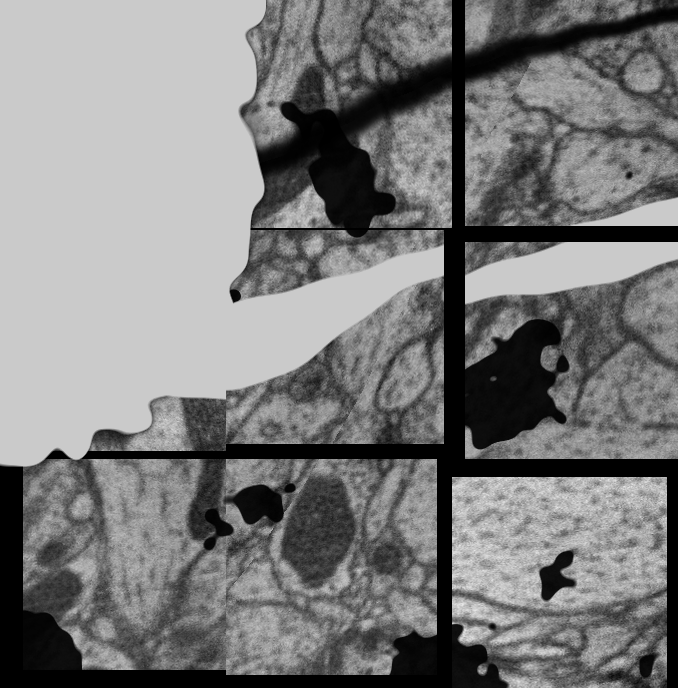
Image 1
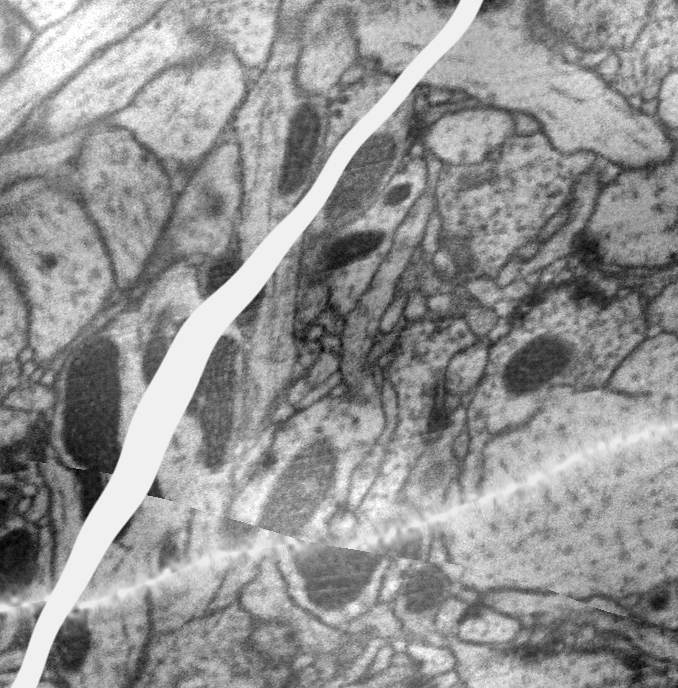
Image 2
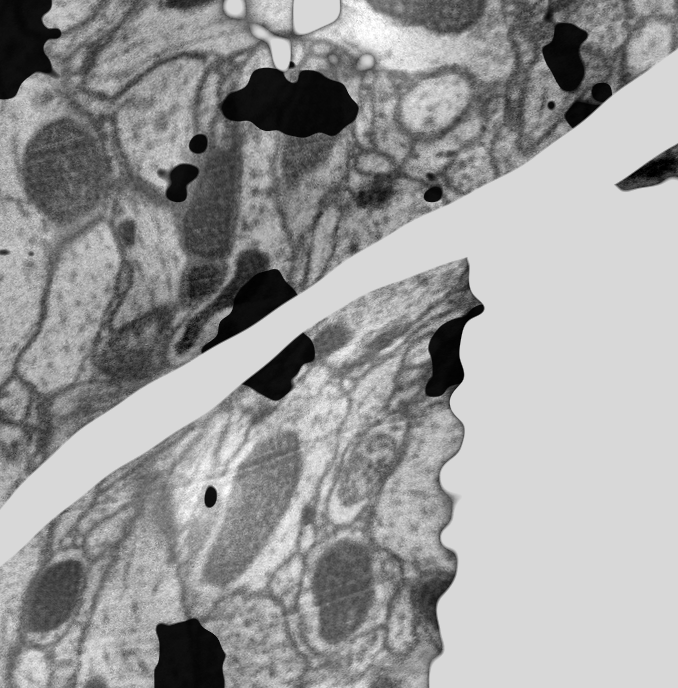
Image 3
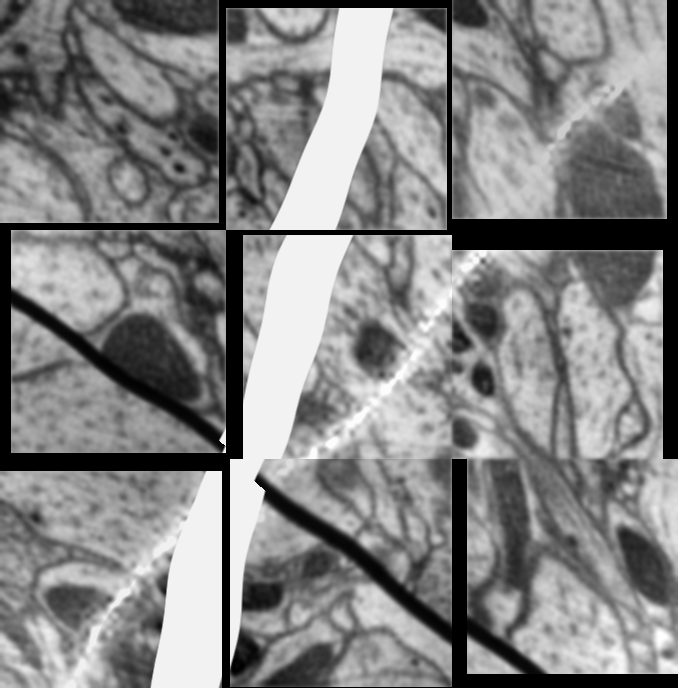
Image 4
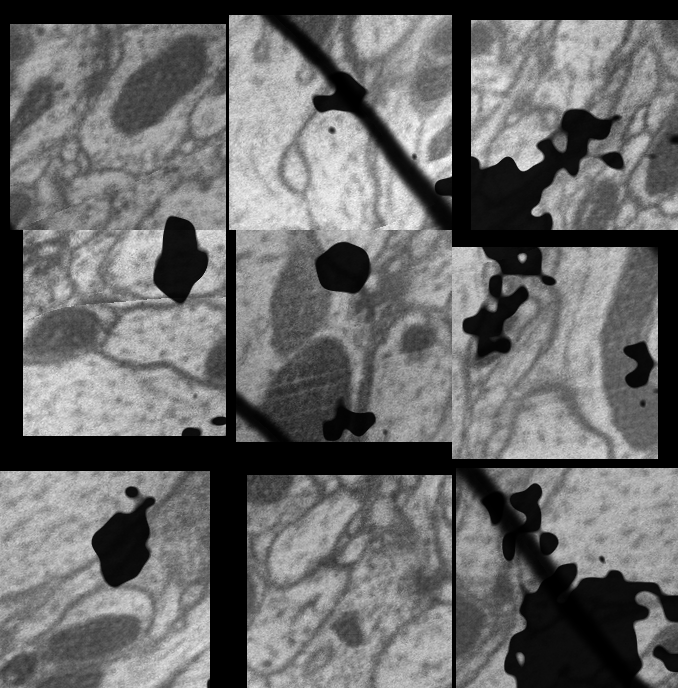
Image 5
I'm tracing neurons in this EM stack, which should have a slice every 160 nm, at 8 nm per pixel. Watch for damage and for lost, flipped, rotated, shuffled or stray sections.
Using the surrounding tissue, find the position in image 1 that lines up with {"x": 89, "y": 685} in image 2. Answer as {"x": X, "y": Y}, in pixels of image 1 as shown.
{"x": 144, "y": 650}

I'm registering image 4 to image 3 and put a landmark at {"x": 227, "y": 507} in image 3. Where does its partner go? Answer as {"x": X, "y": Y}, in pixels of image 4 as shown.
{"x": 489, "y": 467}

